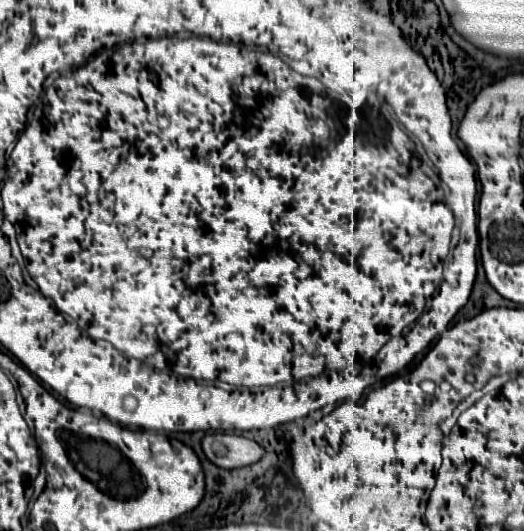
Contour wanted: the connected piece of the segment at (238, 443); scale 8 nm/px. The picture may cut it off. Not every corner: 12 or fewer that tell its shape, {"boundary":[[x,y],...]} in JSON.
{"boundary":[[207,433],[203,451],[225,469],[265,455],[259,443],[228,433]]}

